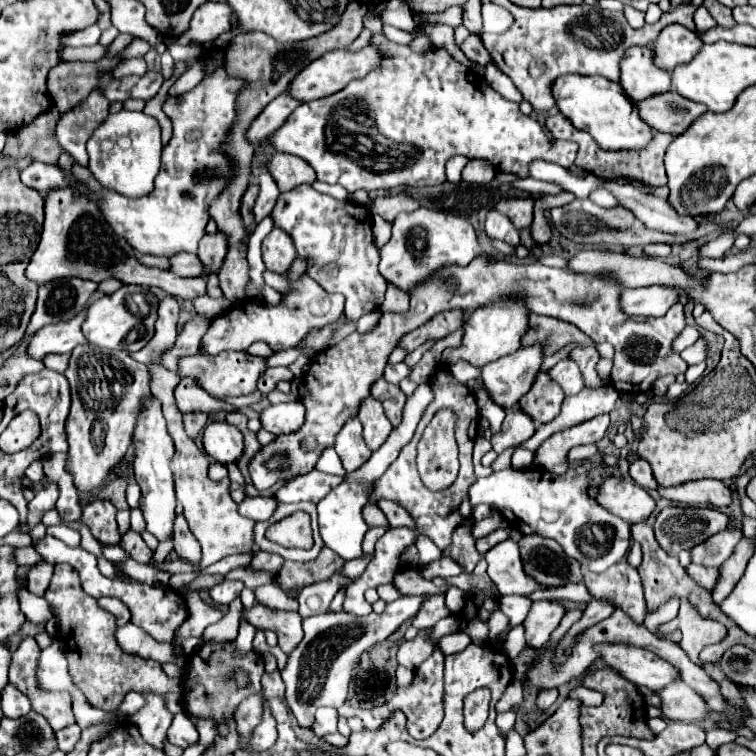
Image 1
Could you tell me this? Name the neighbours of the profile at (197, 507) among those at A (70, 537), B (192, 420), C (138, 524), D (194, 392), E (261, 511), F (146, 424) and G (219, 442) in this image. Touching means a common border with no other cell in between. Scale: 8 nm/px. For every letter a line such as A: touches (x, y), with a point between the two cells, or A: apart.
A: apart
B: touches (185, 429)
C: apart
D: touches (174, 397)
E: touches (243, 516)
F: touches (172, 444)
G: touches (204, 451)

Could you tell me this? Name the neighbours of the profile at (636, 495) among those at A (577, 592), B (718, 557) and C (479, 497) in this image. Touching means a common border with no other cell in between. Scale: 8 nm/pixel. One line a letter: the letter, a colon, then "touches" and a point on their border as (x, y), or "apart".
A: apart
B: apart
C: touches (611, 512)

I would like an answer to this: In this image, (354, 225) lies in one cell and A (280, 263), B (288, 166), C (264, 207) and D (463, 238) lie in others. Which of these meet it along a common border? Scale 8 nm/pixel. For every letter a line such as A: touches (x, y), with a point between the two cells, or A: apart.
A: touches (289, 237)
B: touches (296, 187)
C: touches (275, 204)
D: touches (378, 268)

